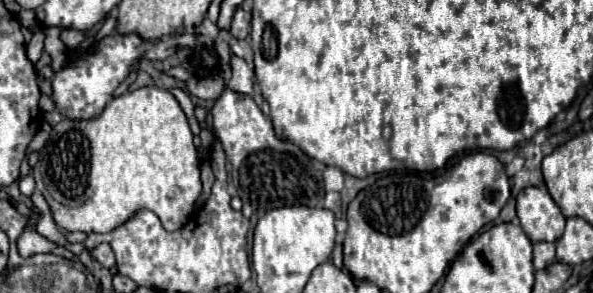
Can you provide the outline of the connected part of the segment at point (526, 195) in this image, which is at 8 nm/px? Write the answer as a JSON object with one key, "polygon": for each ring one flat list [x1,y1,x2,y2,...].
{"polygon":[[527,187,517,195,517,217,531,243,559,241,565,229,565,217,541,187]]}

